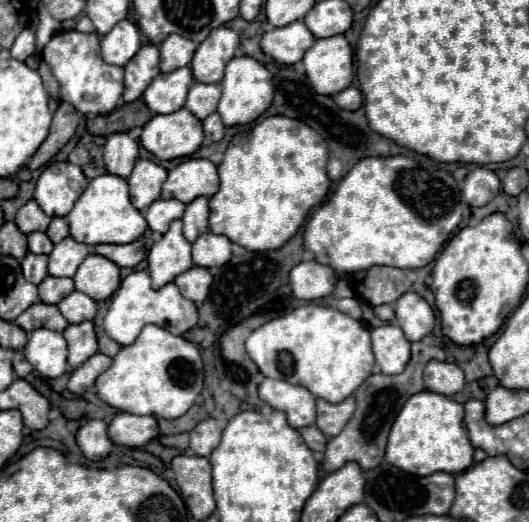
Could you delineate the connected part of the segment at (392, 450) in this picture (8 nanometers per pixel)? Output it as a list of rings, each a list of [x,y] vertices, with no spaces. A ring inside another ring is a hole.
[[[427,390],[413,394],[391,426],[385,460],[415,476],[427,476],[433,472],[459,474],[467,470],[473,464],[473,446],[463,422],[463,404]]]

